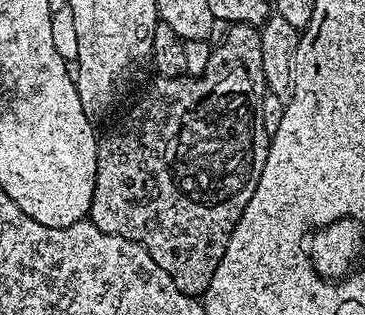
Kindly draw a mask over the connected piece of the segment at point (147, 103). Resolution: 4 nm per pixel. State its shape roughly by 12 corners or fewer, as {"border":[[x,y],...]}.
{"border":[[229,24],[96,142],[90,220],[186,296],[262,179],[262,39]]}

